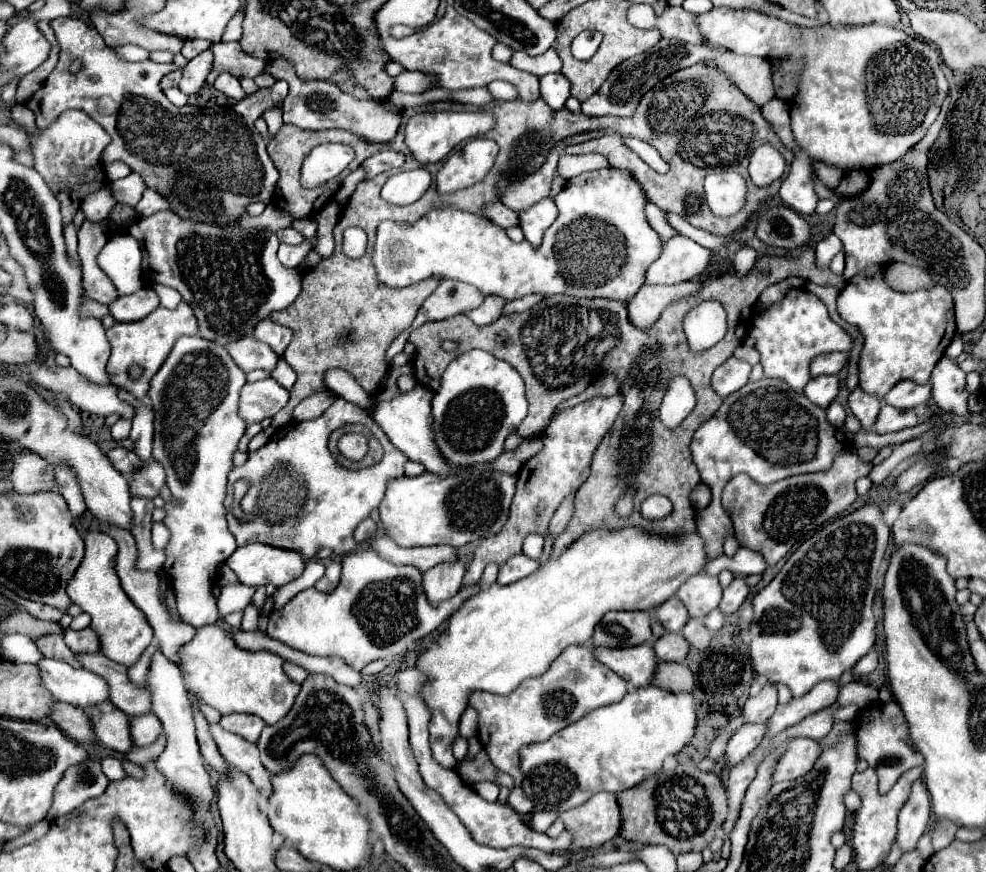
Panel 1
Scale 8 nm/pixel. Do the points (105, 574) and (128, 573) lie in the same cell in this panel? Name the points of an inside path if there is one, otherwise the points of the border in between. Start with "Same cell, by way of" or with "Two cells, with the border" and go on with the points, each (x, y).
Two cells, with the border (102, 528), (106, 534), (113, 537), (118, 543), (116, 572), (122, 588), (127, 592), (131, 601), (143, 611), (149, 624)

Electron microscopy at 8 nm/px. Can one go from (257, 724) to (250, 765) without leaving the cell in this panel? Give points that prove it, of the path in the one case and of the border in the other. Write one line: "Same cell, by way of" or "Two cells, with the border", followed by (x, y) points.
Two cells, with the border (219, 724), (221, 727), (223, 727), (225, 731), (236, 733), (237, 735), (243, 737), (243, 739), (246, 739), (248, 742), (256, 743)

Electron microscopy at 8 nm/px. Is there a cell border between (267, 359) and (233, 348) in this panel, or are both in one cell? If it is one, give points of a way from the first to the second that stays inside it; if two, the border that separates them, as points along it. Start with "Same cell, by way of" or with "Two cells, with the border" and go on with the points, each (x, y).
Same cell, by way of (261, 362)

